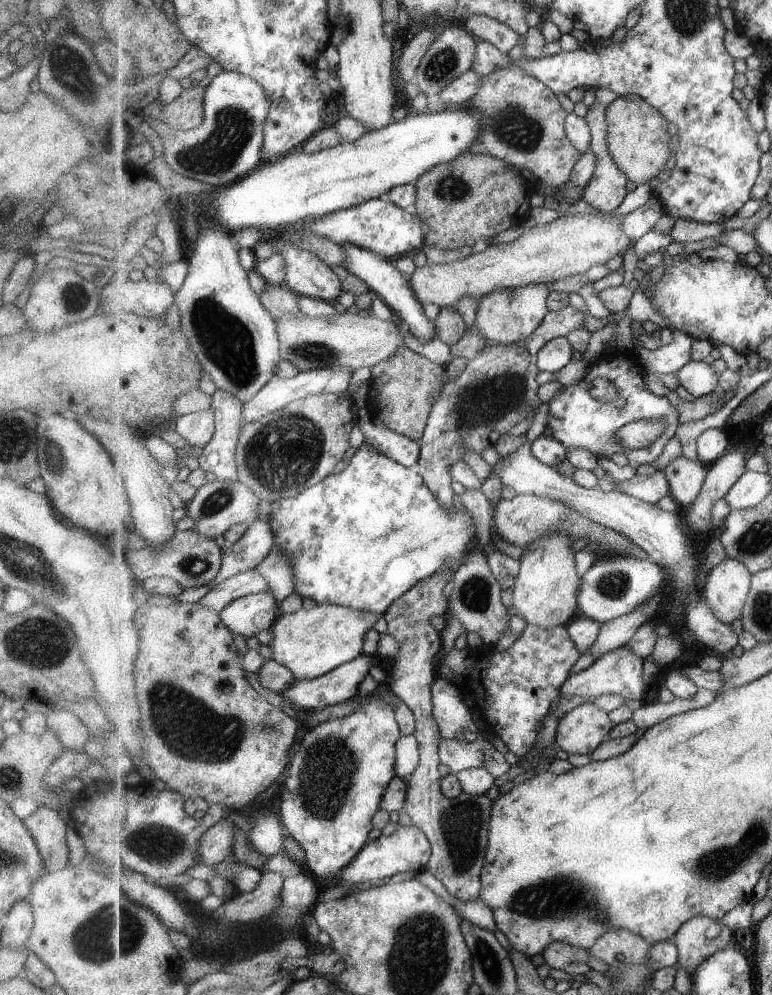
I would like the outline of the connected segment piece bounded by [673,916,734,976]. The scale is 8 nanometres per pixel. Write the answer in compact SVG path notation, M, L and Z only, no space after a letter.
M705 916L688 920L673 940L678 946L678 964L693 976L705 959L731 946L733 934L722 920Z

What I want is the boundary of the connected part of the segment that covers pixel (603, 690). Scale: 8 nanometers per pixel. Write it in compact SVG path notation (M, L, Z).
M623 645L610 653L605 653L587 669L571 675L563 684L560 697L579 695L594 700L603 695L617 693L626 696L628 700L642 701L647 688L644 679L644 660L629 645Z

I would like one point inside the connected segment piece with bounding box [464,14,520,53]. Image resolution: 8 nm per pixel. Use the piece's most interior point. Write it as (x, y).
(483, 27)

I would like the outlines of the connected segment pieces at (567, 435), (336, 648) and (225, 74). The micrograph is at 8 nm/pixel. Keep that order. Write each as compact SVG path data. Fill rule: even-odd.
M615 350L605 354L588 365L587 373L583 379L574 384L560 386L555 395L547 401L548 411L547 425L552 429L554 438L567 449L587 449L598 458L613 458L613 454L623 452L633 468L639 468L643 464L655 464L666 450L667 443L675 439L678 434L680 412L665 396L653 394L643 375L645 368L637 358L634 350ZM607 377L613 379L620 390L622 398L619 405L604 403L596 398L590 391L591 382L596 378ZM665 419L668 429L651 445L635 452L623 446L616 437L617 431L626 424L645 420Z
M317 604L313 609L302 608L295 614L282 616L272 626L273 660L291 669L299 681L315 680L346 662L364 654L364 642L378 614L339 605Z
M222 70L217 76L213 78L210 84L206 87L206 94L204 96L204 109L206 112L203 124L197 128L189 130L189 132L171 132L169 138L165 138L165 156L167 156L167 162L171 164L171 168L178 173L184 174L192 179L202 180L207 184L213 184L213 186L220 186L221 188L231 185L246 177L249 173L252 173L257 167L262 164L262 148L264 145L264 126L267 117L270 115L270 106L272 105L270 96L266 93L266 88L262 87L259 81L256 81L253 77L238 73L235 71Z

